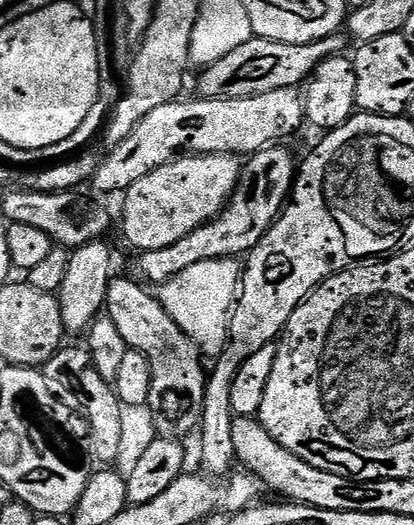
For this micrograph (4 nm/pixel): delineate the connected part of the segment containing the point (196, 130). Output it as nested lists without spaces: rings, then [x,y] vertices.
[[[296,88],[270,90],[270,94],[254,94],[250,98],[229,100],[184,100],[177,98],[158,110],[150,110],[142,122],[118,147],[101,159],[92,177],[91,187],[100,192],[127,192],[134,182],[146,178],[158,166],[166,166],[181,154],[198,156],[226,156],[229,154],[255,154],[269,146],[279,145],[300,127],[305,127],[304,98]]]

